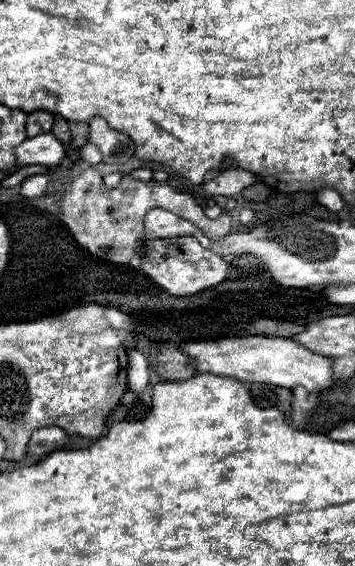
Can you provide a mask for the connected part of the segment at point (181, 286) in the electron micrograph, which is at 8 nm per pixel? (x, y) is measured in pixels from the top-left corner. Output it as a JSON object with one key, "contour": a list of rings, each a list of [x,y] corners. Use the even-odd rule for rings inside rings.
{"contour":[[[184,236],[176,240],[148,240],[142,246],[142,270],[168,294],[172,296],[192,296],[202,290],[208,290],[220,284],[226,278],[228,264],[222,256],[212,254],[202,248],[200,242],[192,236]]]}

